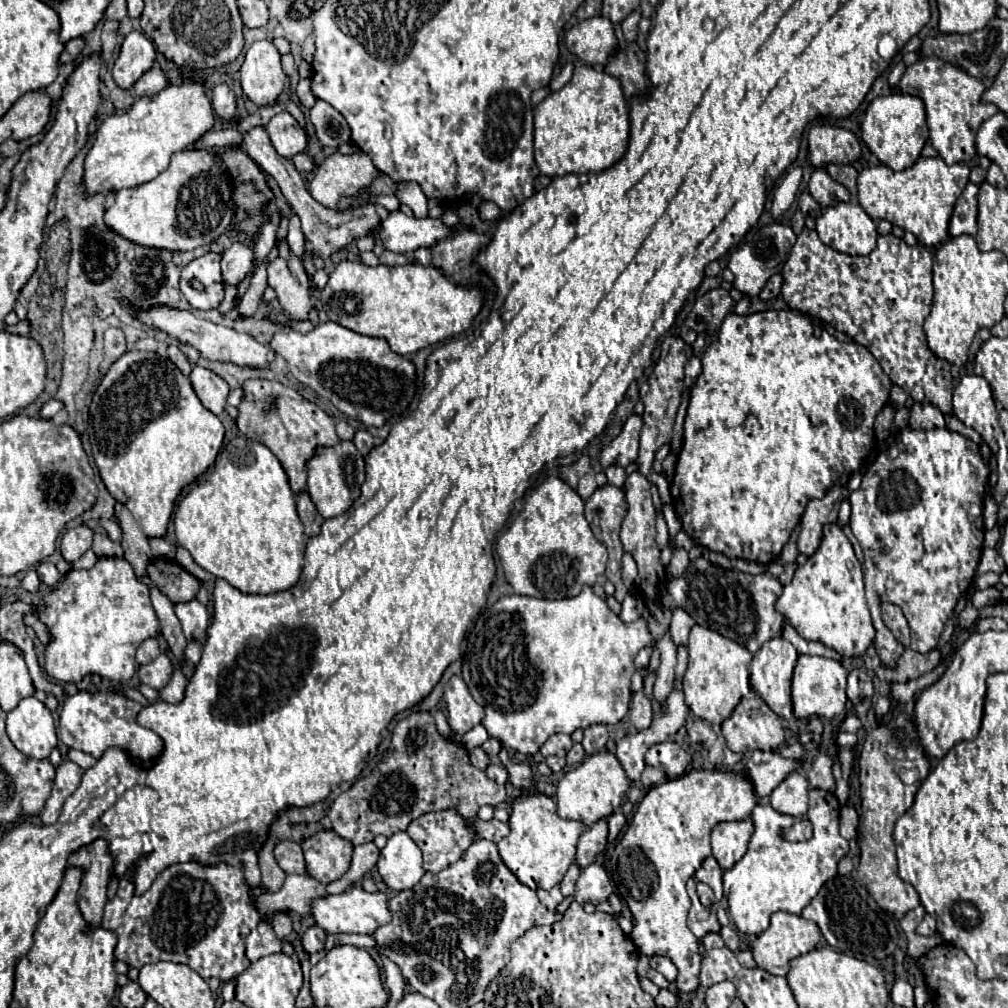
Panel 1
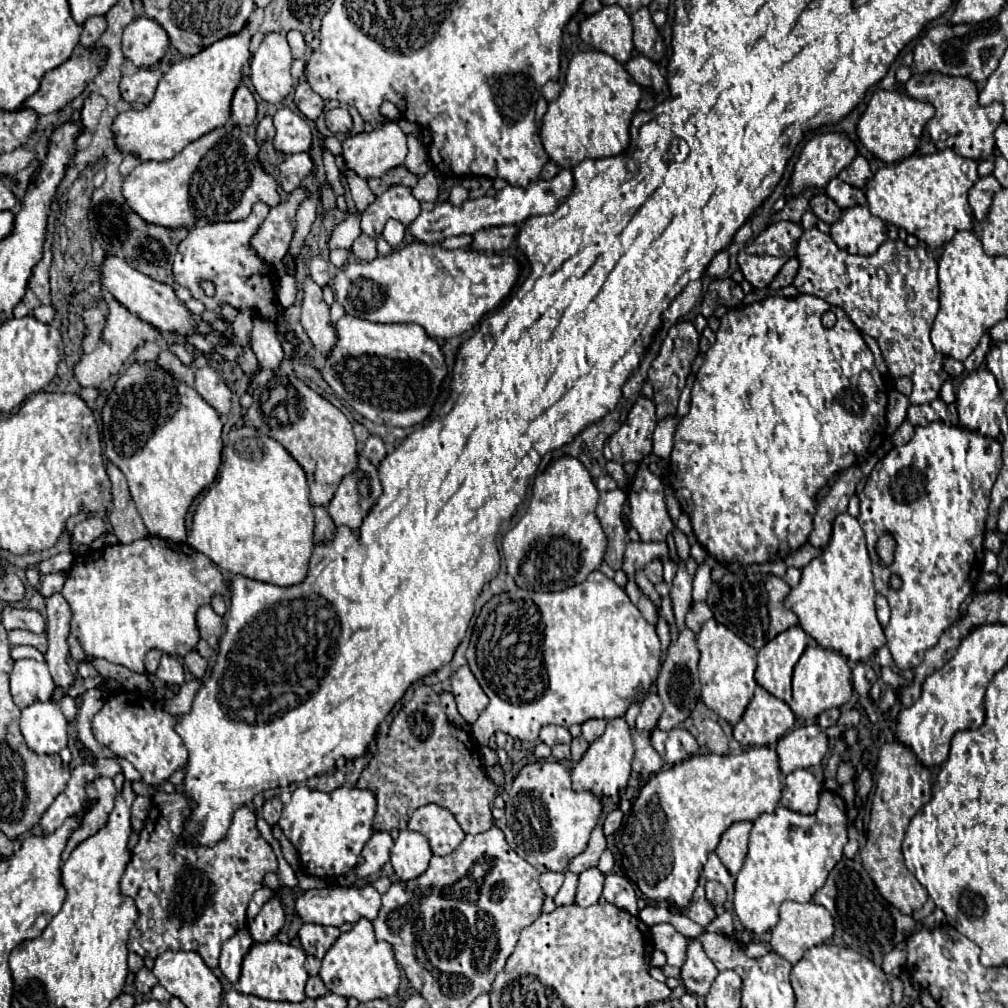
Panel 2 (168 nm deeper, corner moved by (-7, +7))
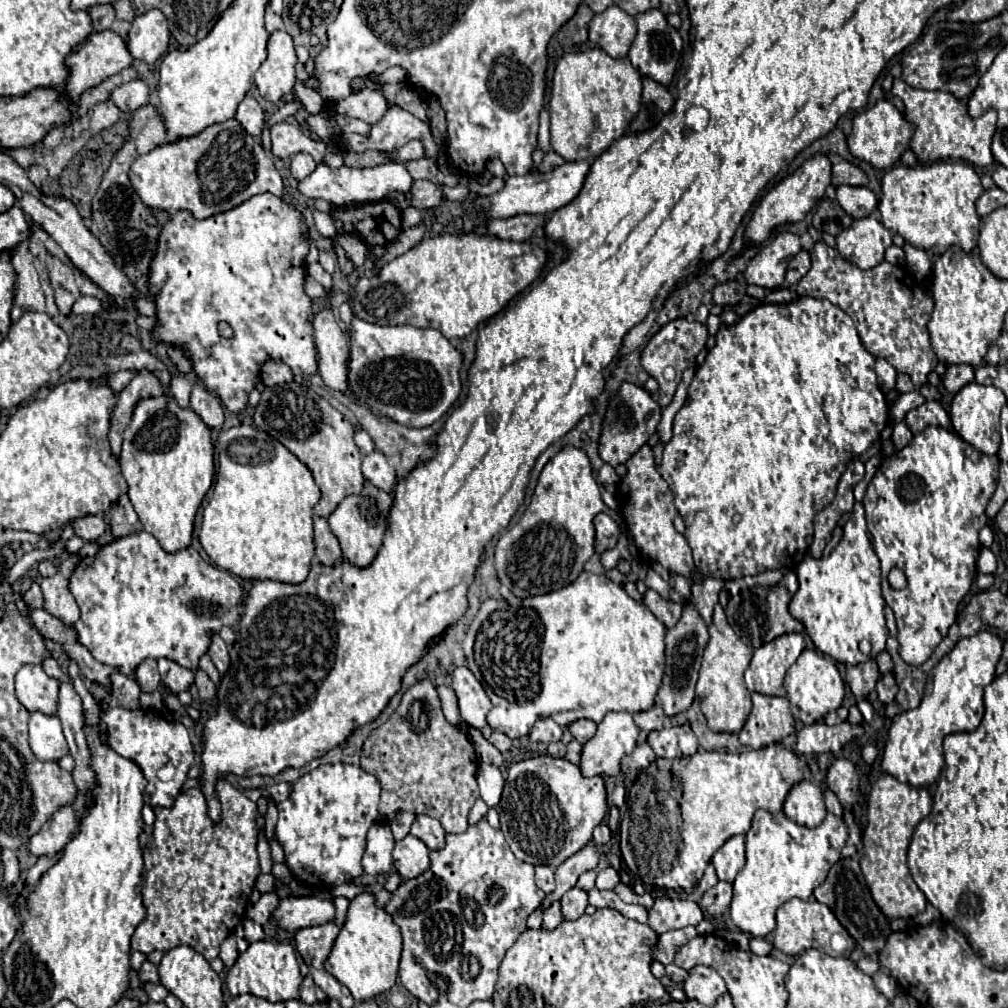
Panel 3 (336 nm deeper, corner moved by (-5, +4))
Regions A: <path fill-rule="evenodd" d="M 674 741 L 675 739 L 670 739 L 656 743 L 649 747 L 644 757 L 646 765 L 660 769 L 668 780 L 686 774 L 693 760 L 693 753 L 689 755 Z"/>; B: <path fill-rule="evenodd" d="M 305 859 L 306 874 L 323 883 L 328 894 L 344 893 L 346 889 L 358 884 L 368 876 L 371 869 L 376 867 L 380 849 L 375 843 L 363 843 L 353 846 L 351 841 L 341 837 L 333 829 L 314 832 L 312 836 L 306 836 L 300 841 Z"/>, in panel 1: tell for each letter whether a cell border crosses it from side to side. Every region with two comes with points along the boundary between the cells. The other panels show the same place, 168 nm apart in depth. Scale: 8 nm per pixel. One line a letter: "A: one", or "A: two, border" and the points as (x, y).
A: one
B: two, border (354, 846), (350, 863), (344, 873), (326, 886)

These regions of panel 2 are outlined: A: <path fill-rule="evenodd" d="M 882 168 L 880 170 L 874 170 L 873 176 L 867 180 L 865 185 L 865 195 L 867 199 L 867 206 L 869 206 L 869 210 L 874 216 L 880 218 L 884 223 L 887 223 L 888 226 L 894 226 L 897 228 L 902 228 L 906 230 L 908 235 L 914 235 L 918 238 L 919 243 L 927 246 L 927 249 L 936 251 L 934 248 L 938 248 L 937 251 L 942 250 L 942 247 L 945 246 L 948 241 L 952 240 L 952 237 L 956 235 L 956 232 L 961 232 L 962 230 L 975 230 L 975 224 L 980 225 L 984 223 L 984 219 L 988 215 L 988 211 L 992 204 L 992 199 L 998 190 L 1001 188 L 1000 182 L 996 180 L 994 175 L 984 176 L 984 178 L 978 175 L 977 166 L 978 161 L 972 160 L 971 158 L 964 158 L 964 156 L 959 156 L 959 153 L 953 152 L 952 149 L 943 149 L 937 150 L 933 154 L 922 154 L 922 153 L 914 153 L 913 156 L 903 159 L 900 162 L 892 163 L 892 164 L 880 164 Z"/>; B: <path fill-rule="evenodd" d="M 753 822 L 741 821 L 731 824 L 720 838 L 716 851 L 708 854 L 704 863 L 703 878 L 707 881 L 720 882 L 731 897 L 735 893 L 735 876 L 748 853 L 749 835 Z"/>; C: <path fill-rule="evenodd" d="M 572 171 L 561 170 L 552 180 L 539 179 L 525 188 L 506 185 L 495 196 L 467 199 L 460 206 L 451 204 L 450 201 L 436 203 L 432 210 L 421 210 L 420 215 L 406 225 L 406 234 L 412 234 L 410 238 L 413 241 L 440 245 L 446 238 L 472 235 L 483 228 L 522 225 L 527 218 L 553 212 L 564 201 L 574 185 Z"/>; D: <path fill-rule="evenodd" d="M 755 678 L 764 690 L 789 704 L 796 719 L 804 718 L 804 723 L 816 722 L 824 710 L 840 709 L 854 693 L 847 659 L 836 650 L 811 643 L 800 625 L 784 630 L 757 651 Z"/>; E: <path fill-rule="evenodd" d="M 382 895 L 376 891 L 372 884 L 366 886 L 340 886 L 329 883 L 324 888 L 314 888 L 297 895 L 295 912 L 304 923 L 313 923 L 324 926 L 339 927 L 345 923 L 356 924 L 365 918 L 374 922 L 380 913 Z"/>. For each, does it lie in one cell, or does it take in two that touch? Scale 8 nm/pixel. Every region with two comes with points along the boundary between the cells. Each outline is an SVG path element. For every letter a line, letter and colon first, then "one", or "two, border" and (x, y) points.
A: two, border (981, 177), (967, 191), (966, 195), (974, 224)
B: two, border (716, 851), (715, 853), (721, 863), (734, 877)
C: one
D: two, border (811, 643), (803, 650), (792, 670), (790, 680), (792, 700), (789, 705)
E: one

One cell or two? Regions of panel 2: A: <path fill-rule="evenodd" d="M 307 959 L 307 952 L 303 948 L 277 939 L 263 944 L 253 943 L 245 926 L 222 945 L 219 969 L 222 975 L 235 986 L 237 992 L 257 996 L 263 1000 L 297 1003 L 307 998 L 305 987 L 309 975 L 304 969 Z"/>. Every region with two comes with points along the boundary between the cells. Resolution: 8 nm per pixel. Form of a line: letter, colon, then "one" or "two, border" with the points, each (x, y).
A: two, border (253, 943), (243, 957), (241, 970), (235, 985)

